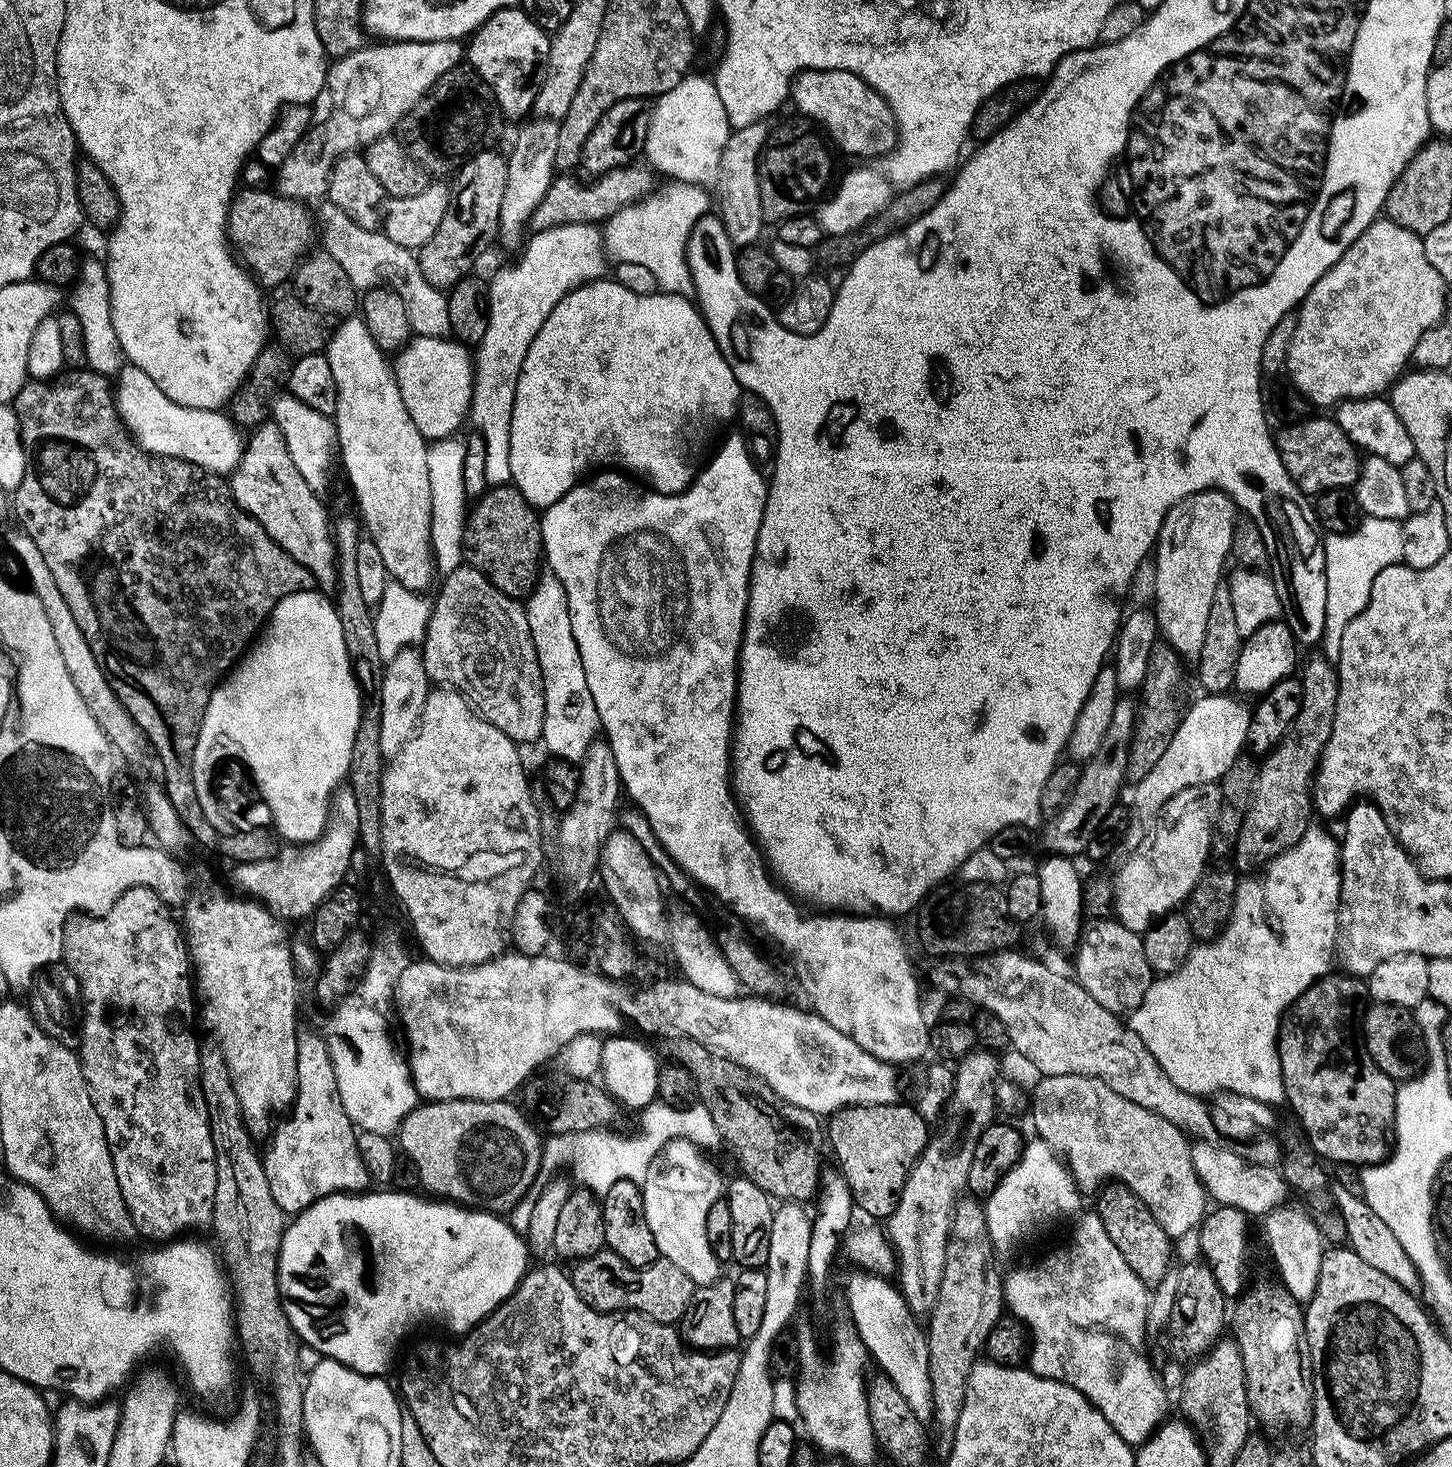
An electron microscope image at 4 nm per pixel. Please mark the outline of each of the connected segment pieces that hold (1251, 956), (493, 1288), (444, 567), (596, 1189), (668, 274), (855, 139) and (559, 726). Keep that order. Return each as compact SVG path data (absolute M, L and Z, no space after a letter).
M1313 827L1306 834L1302 834L1300 841L1293 848L1286 850L1281 856L1275 856L1263 865L1261 876L1252 876L1249 880L1241 879L1236 886L1236 896L1233 902L1232 916L1227 924L1219 931L1219 935L1208 943L1197 943L1184 959L1184 965L1177 972L1170 972L1153 979L1141 1005L1130 1012L1127 1026L1132 1028L1139 1038L1146 1044L1146 1049L1157 1059L1158 1065L1169 1076L1171 1082L1196 1097L1208 1098L1211 1092L1221 1090L1235 1091L1236 1072L1244 1072L1247 1068L1256 1068L1260 1072L1280 1071L1280 1055L1276 1049L1276 1036L1280 1032L1280 1017L1288 1011L1288 1007L1295 1002L1307 988L1321 976L1329 975L1328 968L1334 964L1334 953L1338 948L1338 913L1340 911L1340 850L1337 841L1332 841L1322 829Z
M368 1190L363 1194L323 1196L320 1200L315 1200L309 1208L303 1208L301 1212L295 1213L285 1227L281 1238L276 1276L286 1318L289 1319L297 1337L309 1349L321 1357L337 1360L339 1364L344 1364L355 1372L361 1372L363 1376L383 1377L390 1369L390 1357L392 1357L395 1342L413 1335L418 1322L426 1322L430 1316L436 1316L437 1320L445 1320L454 1328L461 1329L468 1327L468 1324L472 1324L474 1320L481 1322L488 1319L488 1316L496 1311L498 1305L511 1298L512 1292L519 1286L524 1273L529 1271L530 1251L525 1243L525 1237L519 1231L516 1233L504 1221L506 1219L503 1215L492 1210L471 1212L468 1206L461 1206L456 1202L441 1202L436 1198L425 1198L423 1195L411 1196L408 1192L372 1191Z
M453 434L445 440L433 440L428 445L427 473L430 474L430 501L433 503L430 538L432 539L432 558L435 560L435 571L441 577L449 576L458 570L466 560L464 547L464 522L466 504L469 499L464 485L464 463L468 453L467 443Z
M574 1131L572 1133L551 1134L545 1137L542 1156L548 1156L548 1172L555 1175L560 1167L569 1166L571 1179L579 1186L588 1188L598 1198L603 1198L614 1183L622 1181L622 1176L634 1176L634 1182L642 1184L645 1180L644 1160L634 1160L636 1154L626 1154L630 1148L618 1146L619 1137L598 1137L593 1131Z
M684 184L682 190L684 190L684 196L676 196L673 200L668 196L648 194L639 202L633 203L631 206L624 206L619 211L612 213L603 225L605 227L604 248L613 256L613 261L636 263L648 268L656 276L657 285L661 289L678 289L681 296L692 298L696 294L696 283L692 281L692 275L688 269L686 245L693 226L699 222L701 216L709 215L709 193L698 184Z
M806 68L803 72L796 73L792 78L792 86L790 89L790 100L791 103L796 103L796 108L801 112L804 116L809 116L810 119L813 120L816 124L821 124L822 127L828 131L827 139L831 141L833 145L837 144L838 147L841 148L844 152L849 152L852 156L884 156L887 152L891 153L893 149L895 149L898 143L898 133L896 130L896 119L894 118L894 114L890 110L890 106L882 99L881 96L877 94L872 87L869 86L866 81L862 78L858 78L858 74L850 74L846 70L826 70L825 68Z
M551 570L545 571L537 579L536 587L533 588L531 596L527 597L526 607L530 622L530 634L534 638L534 650L538 654L538 662L542 666L544 693L546 694L546 718L544 719L542 744L545 744L552 751L549 753L553 757L580 762L583 760L589 745L597 739L598 733L601 731L600 719L598 718L598 710L594 706L594 698L590 698L590 686L586 686L586 670L582 670L578 642L574 642L574 630L568 609L568 595L562 581Z

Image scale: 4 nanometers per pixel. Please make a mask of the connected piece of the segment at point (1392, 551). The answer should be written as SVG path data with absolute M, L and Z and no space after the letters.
M1369 516L1361 519L1353 531L1325 535L1323 541L1326 558L1326 626L1322 648L1325 653L1336 654L1340 651L1346 626L1353 624L1356 615L1367 606L1374 578L1378 578L1386 566L1403 561L1404 530L1399 520Z

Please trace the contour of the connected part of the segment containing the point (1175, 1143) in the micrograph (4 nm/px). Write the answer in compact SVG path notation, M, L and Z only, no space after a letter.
M1062 1074L1040 1076L1037 1081L1036 1089L1032 1088L1030 1092L1030 1117L1036 1127L1035 1135L1045 1140L1056 1151L1056 1155L1063 1159L1077 1188L1099 1189L1105 1182L1125 1184L1134 1190L1134 1194L1138 1194L1138 1198L1142 1198L1142 1202L1146 1202L1162 1230L1166 1230L1166 1234L1173 1238L1184 1236L1191 1228L1193 1231L1199 1225L1206 1215L1206 1193L1192 1165L1190 1144L1185 1133L1150 1109L1143 1109L1122 1098L1122 1095L1110 1090L1098 1078Z

